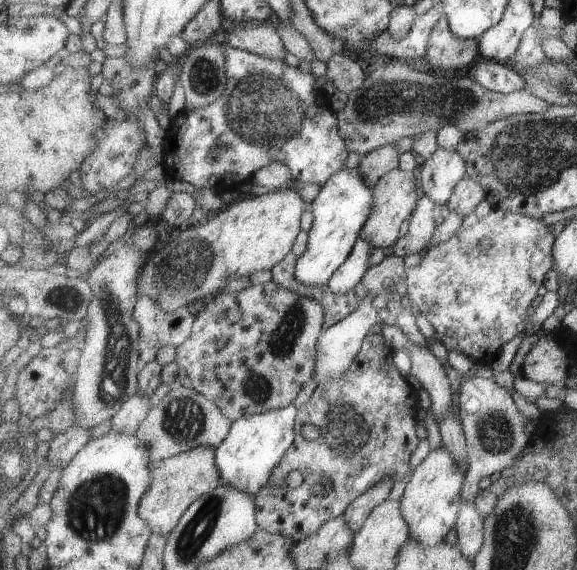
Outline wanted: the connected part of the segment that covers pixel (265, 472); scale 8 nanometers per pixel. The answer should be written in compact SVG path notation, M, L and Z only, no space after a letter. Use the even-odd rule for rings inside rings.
M291 404L280 410L234 421L228 438L216 449L216 464L221 474L221 485L233 486L256 497L270 482L273 470L296 441L298 411L299 409Z

